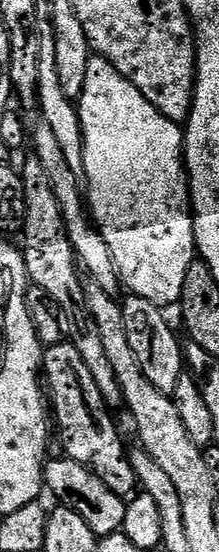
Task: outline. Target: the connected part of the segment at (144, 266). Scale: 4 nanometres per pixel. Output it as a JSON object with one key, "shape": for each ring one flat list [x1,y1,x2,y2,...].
{"shape":[[94,56,88,65,84,91,78,96,78,125,84,133,84,173,83,177,88,178,92,185,92,198,90,194,90,217,96,223,101,236,106,240,110,248,110,256,114,256,116,270,120,274,120,281,123,289,131,297,150,300,150,304,161,308,175,307,182,296,182,284,186,284,186,272,192,262,197,261,198,251,196,249,196,237,194,236,194,224,192,223,192,203,190,201,190,185,188,182,188,171,184,155,184,130,177,123,172,122,122,72,106,58]]}

